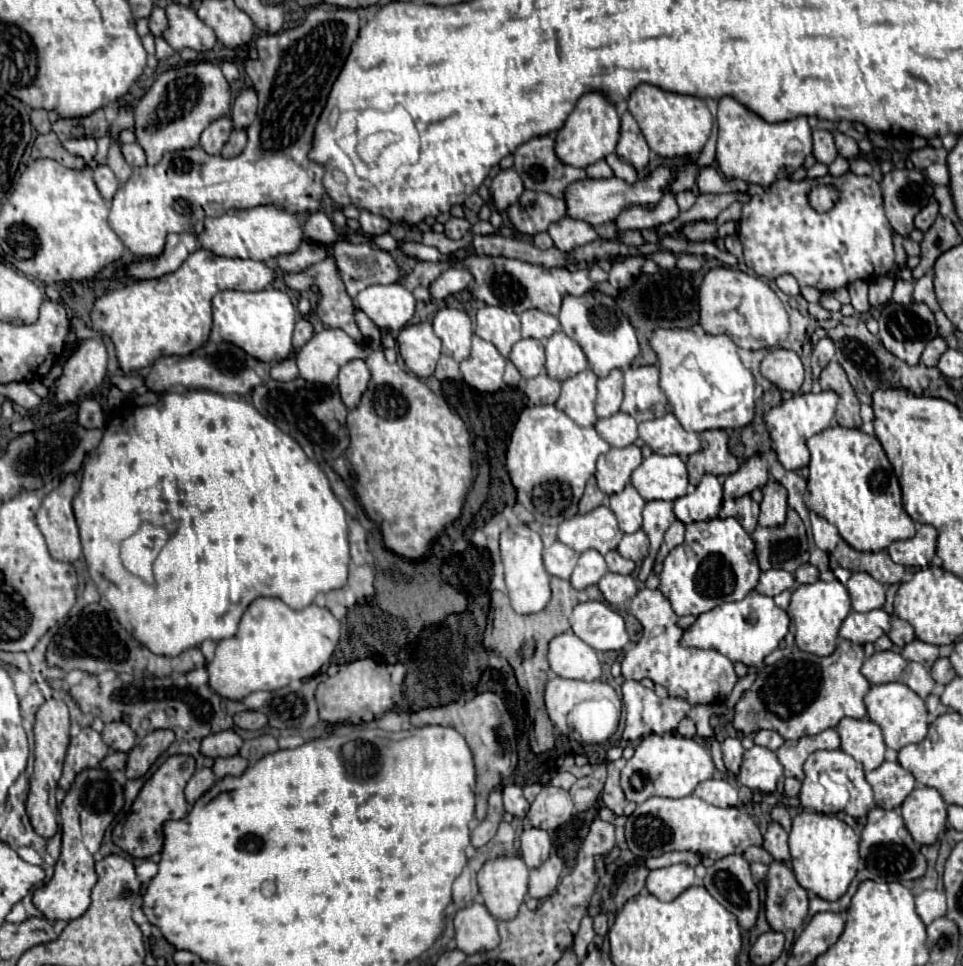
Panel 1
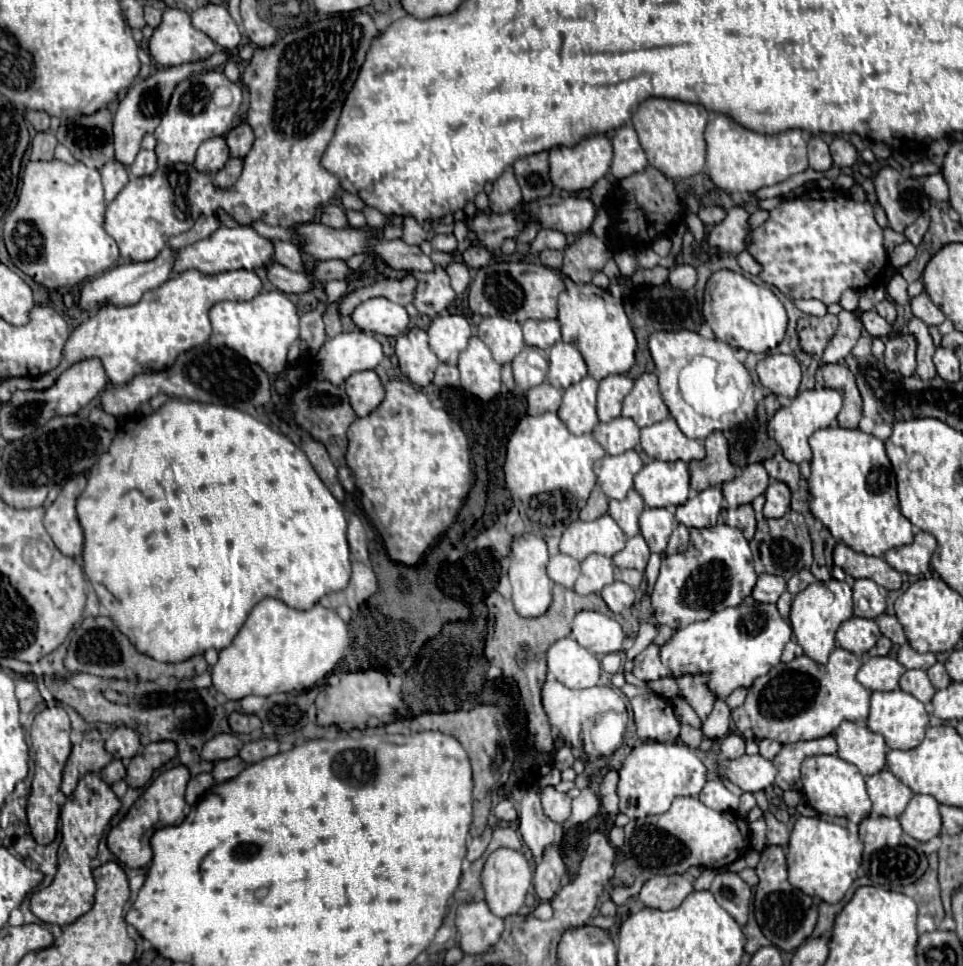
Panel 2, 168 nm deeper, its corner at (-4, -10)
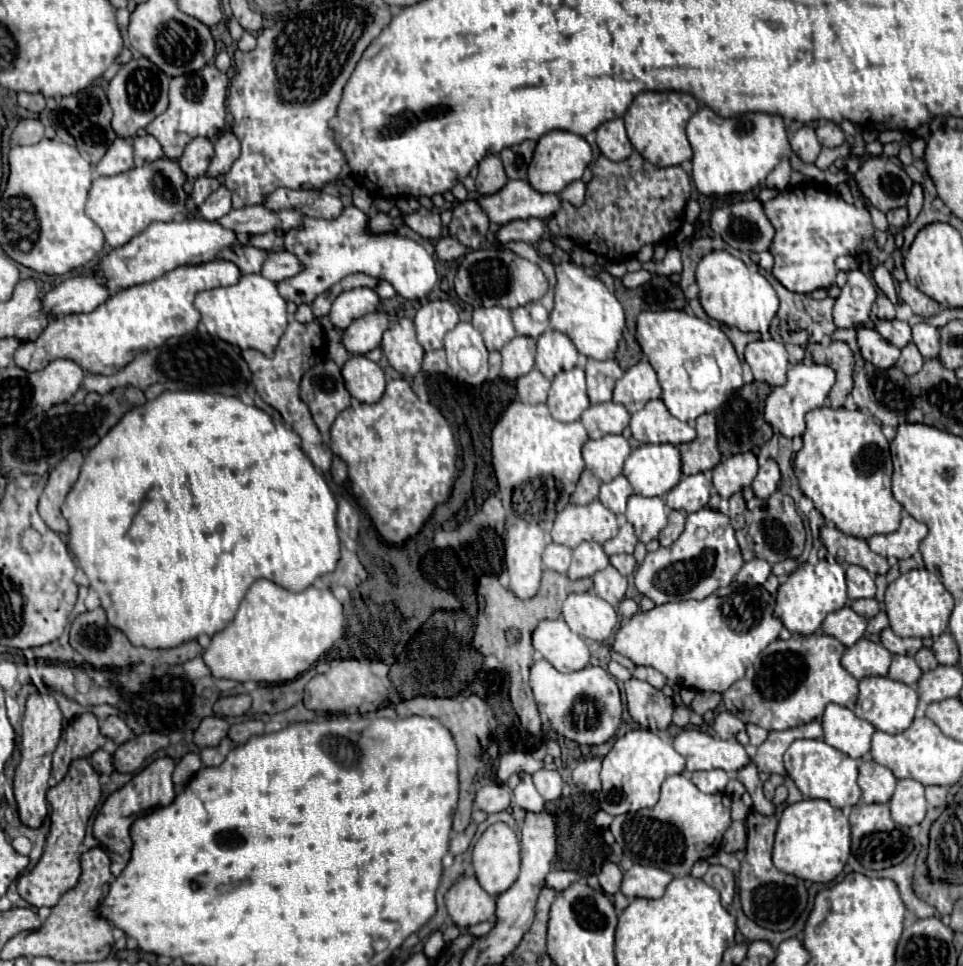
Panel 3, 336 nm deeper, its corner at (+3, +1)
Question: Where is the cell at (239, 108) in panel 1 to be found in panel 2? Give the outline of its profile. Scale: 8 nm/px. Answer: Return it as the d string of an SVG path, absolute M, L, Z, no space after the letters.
M247 122L239 124L237 128L233 128L233 130L225 136L225 140L227 140L227 144L229 144L229 150L231 150L231 156L233 156L233 158L245 158L247 152L251 150L253 138L255 138L255 136L253 136L253 130L251 130L251 126L249 126Z

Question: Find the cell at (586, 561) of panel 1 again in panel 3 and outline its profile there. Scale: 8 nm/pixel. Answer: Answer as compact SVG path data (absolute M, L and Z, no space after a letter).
M580 543L572 553L572 563L568 569L568 579L576 581L582 577L592 577L600 569L608 567L608 555L600 543Z

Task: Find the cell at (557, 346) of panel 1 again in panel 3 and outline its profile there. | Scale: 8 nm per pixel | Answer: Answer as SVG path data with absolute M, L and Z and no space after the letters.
M546 331L538 339L536 351L536 369L554 381L560 371L574 369L578 363L578 351L572 345L570 337L560 331Z

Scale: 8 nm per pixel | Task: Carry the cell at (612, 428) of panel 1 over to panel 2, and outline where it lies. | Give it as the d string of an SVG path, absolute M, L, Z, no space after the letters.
M615 418L607 424L599 422L593 428L593 438L607 454L623 454L639 444L639 428L631 418Z

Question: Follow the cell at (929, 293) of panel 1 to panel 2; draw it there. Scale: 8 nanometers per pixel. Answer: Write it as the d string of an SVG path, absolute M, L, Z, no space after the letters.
M921 292L921 294L915 296L915 298L911 298L911 310L913 310L913 314L915 314L917 318L921 318L927 326L939 326L939 324L945 320L943 312L929 300L929 296L927 296L925 292Z

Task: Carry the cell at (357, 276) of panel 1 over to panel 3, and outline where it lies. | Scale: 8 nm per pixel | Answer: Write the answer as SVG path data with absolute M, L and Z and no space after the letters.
M278 251L278 253L268 253L268 259L262 267L262 275L268 277L270 281L278 283L282 279L298 275L302 269L304 269L304 265L294 253Z

